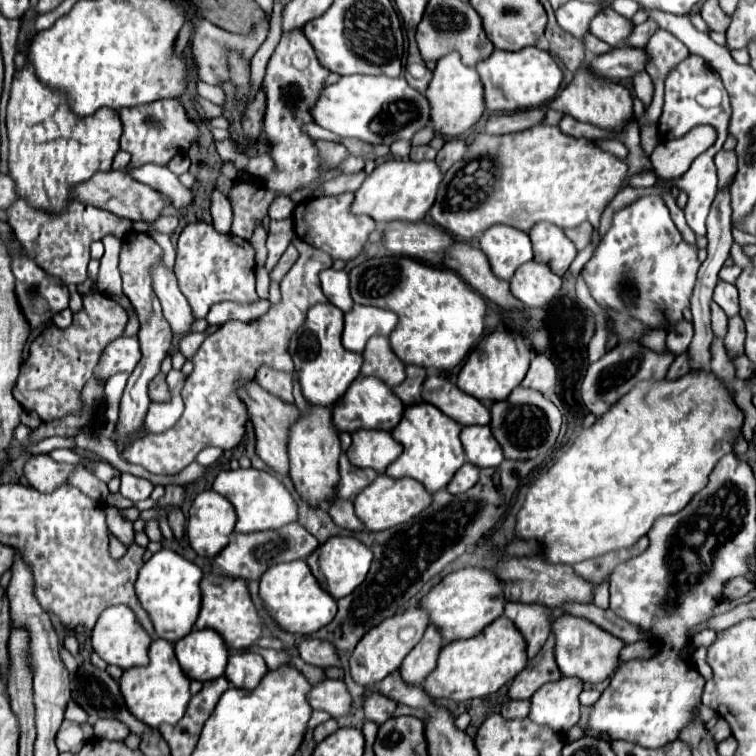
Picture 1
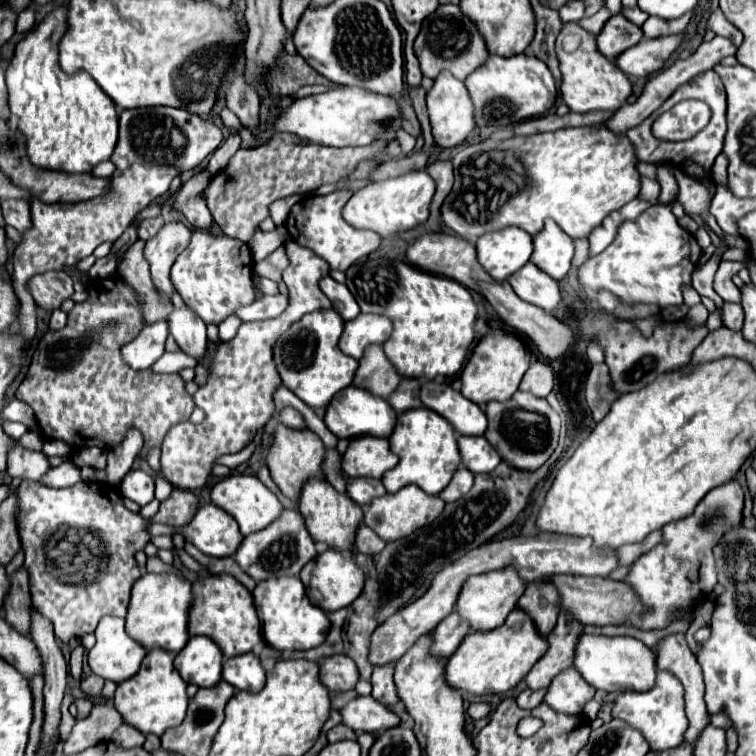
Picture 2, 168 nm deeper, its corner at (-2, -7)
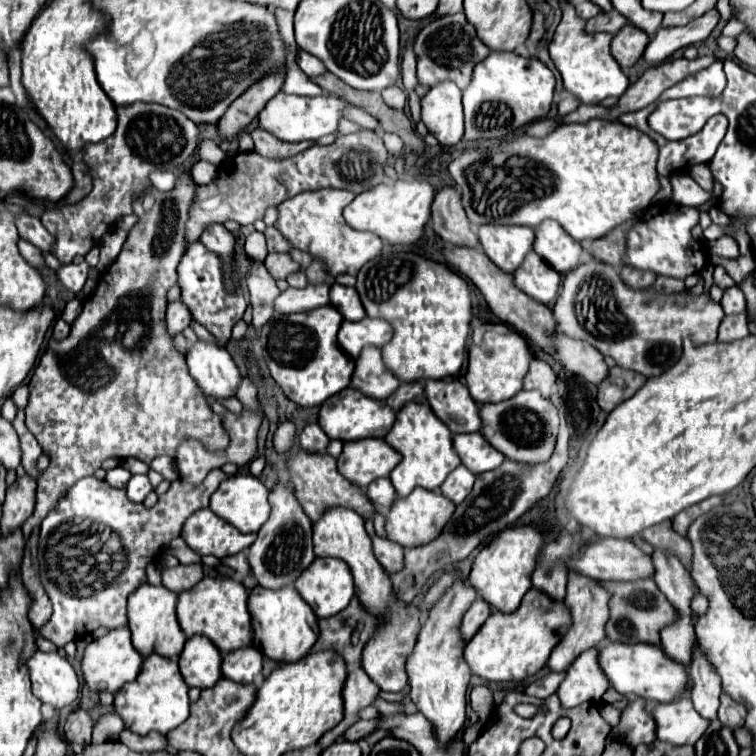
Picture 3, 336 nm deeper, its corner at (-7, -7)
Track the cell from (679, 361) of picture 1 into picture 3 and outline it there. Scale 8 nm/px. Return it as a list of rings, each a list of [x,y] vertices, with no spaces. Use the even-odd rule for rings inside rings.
[[[738,314],[738,316],[724,316],[720,330],[718,330],[718,342],[734,342],[734,340],[742,340],[746,338],[748,332],[748,322],[746,322],[746,314]]]

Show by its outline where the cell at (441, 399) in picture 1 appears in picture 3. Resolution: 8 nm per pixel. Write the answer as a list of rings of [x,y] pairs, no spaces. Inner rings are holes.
[[[426,380],[426,398],[434,414],[450,428],[452,434],[480,430],[480,408],[472,400],[468,388],[458,380]]]

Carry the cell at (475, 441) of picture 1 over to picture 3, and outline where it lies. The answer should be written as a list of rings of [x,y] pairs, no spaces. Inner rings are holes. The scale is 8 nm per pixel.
[[[480,432],[454,436],[454,450],[472,474],[496,470],[504,462],[504,456],[494,446],[490,446]]]

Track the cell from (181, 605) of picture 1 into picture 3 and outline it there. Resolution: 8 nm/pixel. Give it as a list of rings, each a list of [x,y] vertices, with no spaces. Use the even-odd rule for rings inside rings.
[[[142,584],[134,594],[128,598],[128,620],[130,620],[130,630],[132,630],[132,644],[134,648],[142,654],[148,656],[152,652],[164,654],[168,658],[174,658],[182,652],[186,634],[182,632],[178,618],[176,618],[176,600],[178,596],[170,592],[168,588],[152,586],[152,584]]]

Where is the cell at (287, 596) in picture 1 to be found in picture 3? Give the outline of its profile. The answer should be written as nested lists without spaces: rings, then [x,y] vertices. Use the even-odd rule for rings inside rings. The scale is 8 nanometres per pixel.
[[[256,586],[248,596],[248,608],[254,618],[254,646],[276,662],[300,660],[318,640],[318,616],[310,610],[310,604],[302,600],[294,586],[286,586],[282,590]]]

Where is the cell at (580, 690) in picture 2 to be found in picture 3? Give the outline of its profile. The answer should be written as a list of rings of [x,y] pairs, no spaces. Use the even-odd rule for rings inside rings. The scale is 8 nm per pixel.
[[[598,648],[586,650],[566,670],[566,678],[558,688],[562,708],[574,708],[582,702],[600,702],[608,690],[608,680],[598,666]]]

